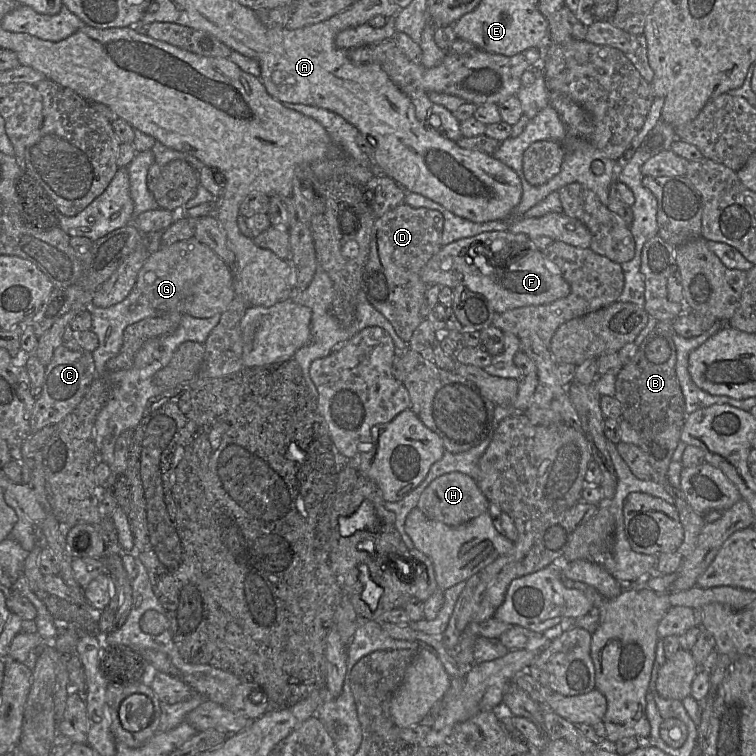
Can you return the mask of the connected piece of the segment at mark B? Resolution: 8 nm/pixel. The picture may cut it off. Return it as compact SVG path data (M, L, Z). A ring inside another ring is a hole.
M657 321L654 329L647 335L631 361L623 365L616 376L614 397L621 405L622 418L639 434L639 448L646 455L651 466L652 480L660 484L675 500L684 538L677 552L685 559L695 550L699 534L705 525L703 516L696 513L687 502L681 489L673 487L668 480L668 468L673 453L680 440L680 433L688 416L685 412L685 400L676 375L676 347L673 341L673 321Z

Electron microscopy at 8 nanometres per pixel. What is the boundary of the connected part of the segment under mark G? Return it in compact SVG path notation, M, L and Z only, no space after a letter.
M194 237L154 252L139 271L135 288L159 312L179 311L203 319L226 312L236 296L231 268Z

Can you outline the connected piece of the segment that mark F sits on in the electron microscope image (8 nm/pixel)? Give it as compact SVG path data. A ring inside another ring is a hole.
M509 230L484 232L443 246L424 266L421 279L426 285L451 289L465 286L482 294L497 314L524 306L548 304L570 292L569 284L557 267L535 248L530 238Z

